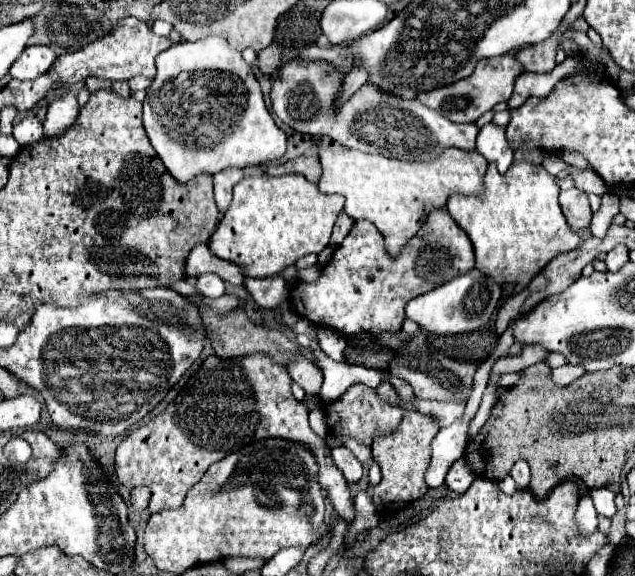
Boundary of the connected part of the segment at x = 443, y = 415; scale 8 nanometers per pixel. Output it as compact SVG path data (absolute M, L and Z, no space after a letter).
M414 398L414 402L418 404L418 410L422 414L430 414L432 418L436 418L440 428L454 424L464 412L464 404L458 404L458 402L454 402L454 404L438 404L438 402L428 402L428 400L418 400L418 398Z

